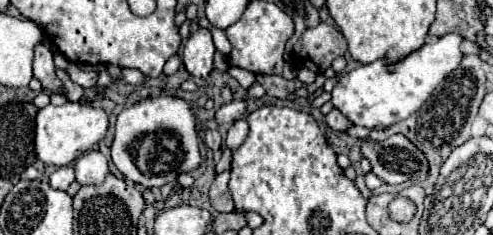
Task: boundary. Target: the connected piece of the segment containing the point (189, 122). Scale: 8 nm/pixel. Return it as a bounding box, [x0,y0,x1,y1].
[111,97,199,189]

